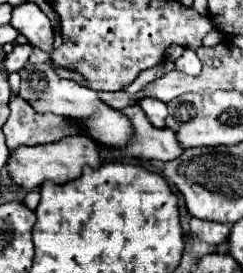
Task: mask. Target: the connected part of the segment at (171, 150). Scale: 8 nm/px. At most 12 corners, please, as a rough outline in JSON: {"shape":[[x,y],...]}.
{"shape":[[135,104],[123,110],[135,136],[103,156],[175,160],[185,148],[171,128],[155,128]]}

